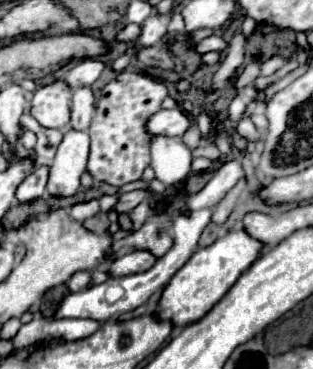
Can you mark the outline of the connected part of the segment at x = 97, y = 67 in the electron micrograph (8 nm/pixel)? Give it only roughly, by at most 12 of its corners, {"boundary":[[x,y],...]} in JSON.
{"boundary":[[84,58],[66,74],[66,82],[76,90],[100,78],[108,64]]}

